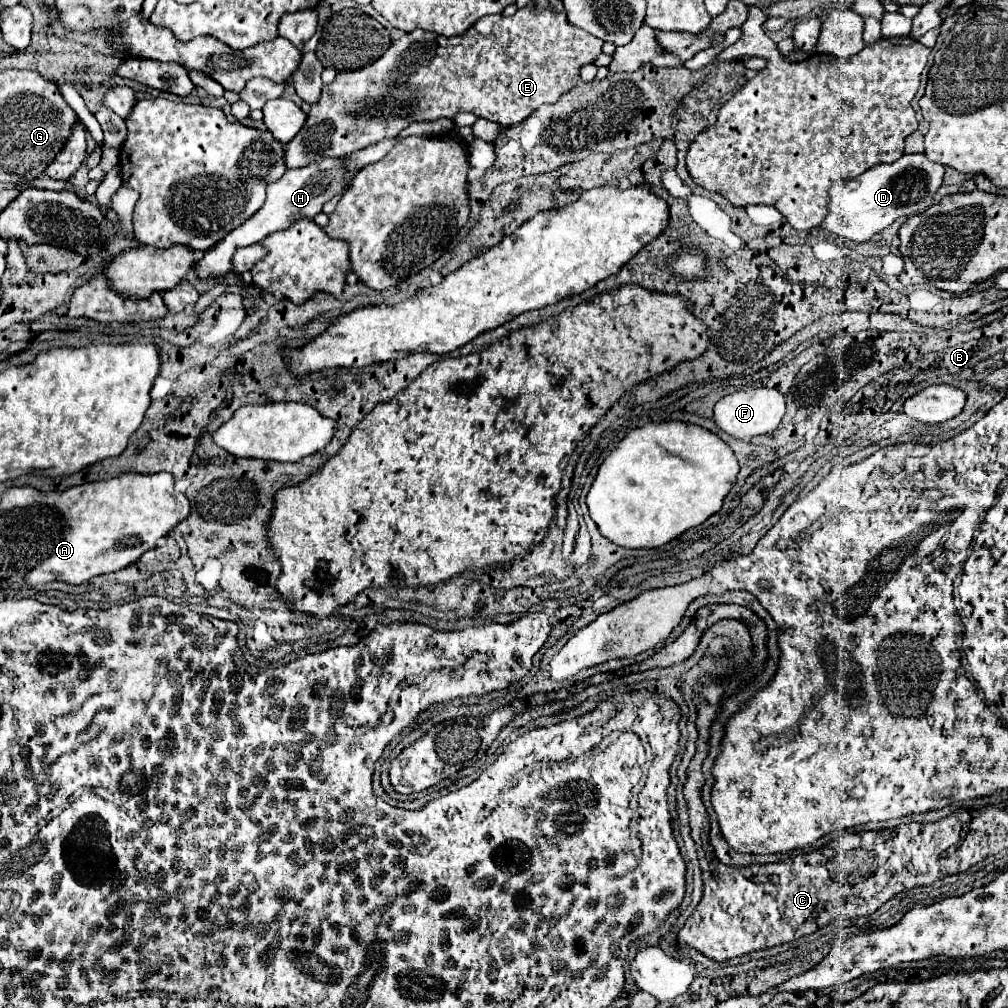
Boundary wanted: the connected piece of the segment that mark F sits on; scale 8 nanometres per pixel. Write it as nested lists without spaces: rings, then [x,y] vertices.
[[[759,387],[759,389],[741,389],[737,393],[725,395],[723,399],[717,401],[715,405],[715,423],[721,431],[725,431],[731,437],[749,441],[757,435],[765,435],[777,429],[779,421],[785,415],[785,395],[781,395],[777,389],[767,389],[767,387]]]

